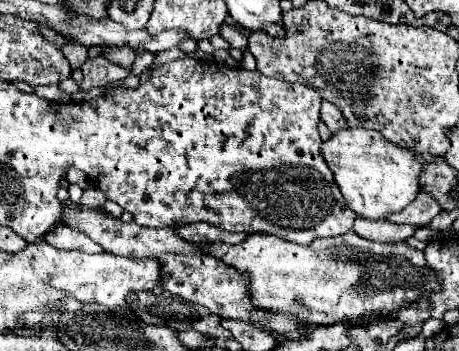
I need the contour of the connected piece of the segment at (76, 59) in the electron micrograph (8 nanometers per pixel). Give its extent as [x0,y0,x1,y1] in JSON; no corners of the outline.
[62,42,88,69]

